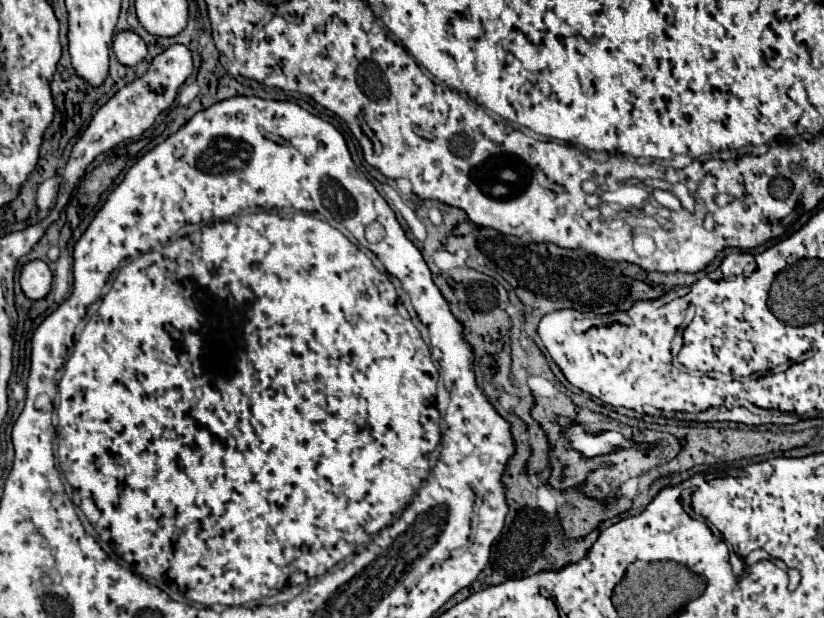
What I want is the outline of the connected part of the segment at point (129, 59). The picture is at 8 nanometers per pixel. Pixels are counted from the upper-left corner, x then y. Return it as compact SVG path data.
M121 30L119 34L115 34L113 52L123 66L135 66L147 56L147 46L143 38L133 30Z

